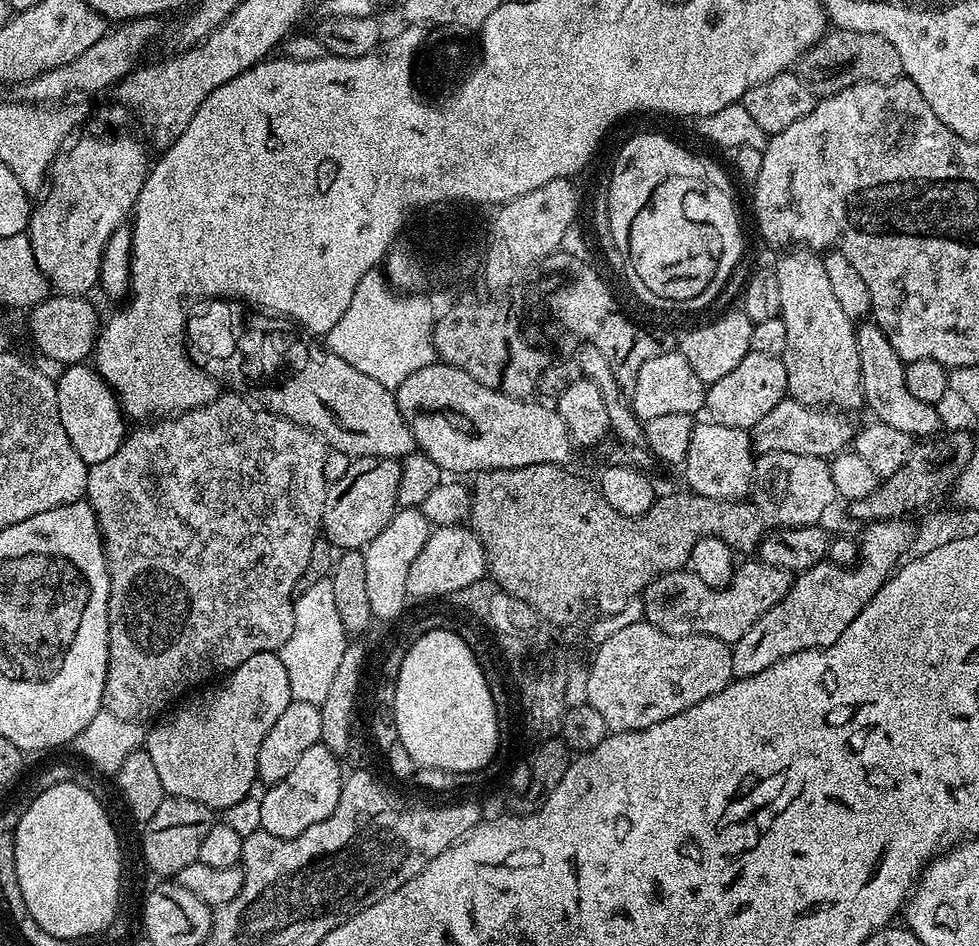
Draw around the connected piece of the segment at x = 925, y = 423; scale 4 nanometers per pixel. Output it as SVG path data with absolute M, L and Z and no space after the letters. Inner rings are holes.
M864 322L856 328L858 358L860 359L860 385L864 391L864 404L875 419L886 426L894 426L913 438L932 438L941 431L937 405L918 402L906 390L905 361L890 346L890 338L882 334L875 322Z

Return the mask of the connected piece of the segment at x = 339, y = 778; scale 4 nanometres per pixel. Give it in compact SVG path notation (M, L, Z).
M322 743L310 746L310 750L302 753L302 758L282 782L271 785L268 792L260 800L260 824L263 831L274 834L278 838L294 838L302 834L314 822L322 822L322 818L330 818L334 814L334 806L338 806L345 773L340 772L341 757L330 751Z

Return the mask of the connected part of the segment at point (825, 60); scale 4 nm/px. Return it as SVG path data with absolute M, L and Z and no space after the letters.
M836 28L825 31L813 48L807 48L804 51L798 61L798 74L812 87L812 91L816 93L817 97L823 98L838 94L838 90L846 90L850 86L858 86L866 82L888 84L891 80L901 79L902 58L898 58L898 50L894 50L894 46L890 46L890 42L886 42L886 38L882 38L878 34Z

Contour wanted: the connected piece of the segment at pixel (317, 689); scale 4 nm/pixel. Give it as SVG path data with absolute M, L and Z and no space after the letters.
M331 579L316 580L303 592L304 589L294 600L294 630L278 649L278 655L282 666L286 666L286 678L290 678L293 700L319 705L329 693L334 674L341 665L344 648L350 643L350 636L344 631L342 618L338 618Z

